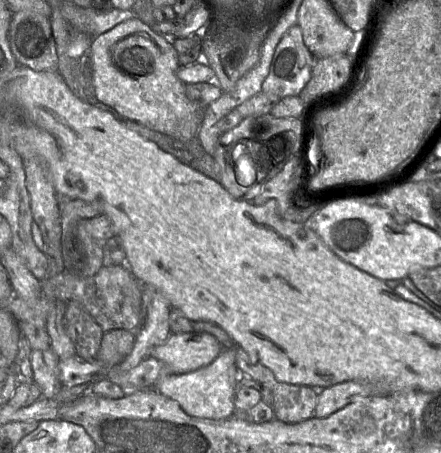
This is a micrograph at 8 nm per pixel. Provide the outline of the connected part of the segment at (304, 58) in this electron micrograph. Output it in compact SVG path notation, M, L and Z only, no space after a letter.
M300 26L290 27L275 49L262 93L298 96L309 82L314 64L315 56L305 45Z

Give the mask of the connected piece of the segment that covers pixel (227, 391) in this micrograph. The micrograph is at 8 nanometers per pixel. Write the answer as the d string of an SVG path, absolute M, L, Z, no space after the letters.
M235 347L222 349L209 365L182 374L169 374L156 383L156 391L178 402L189 416L204 419L224 420L234 414L234 393L236 383L234 371Z

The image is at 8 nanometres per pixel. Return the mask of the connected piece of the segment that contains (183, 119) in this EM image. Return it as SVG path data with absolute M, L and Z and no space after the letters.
M134 17L93 38L91 61L96 98L100 103L112 108L115 117L137 122L180 141L197 138L205 108L188 99L185 91L186 84L177 77L176 73L180 66L171 39L156 33L139 18Z

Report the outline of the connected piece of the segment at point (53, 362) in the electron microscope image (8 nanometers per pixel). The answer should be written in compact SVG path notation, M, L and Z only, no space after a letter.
M51 348L44 351L32 350L31 352L33 381L41 389L44 398L54 398L64 386L59 379L59 360Z

